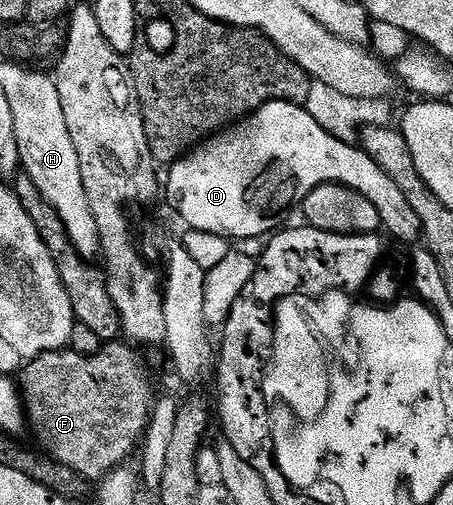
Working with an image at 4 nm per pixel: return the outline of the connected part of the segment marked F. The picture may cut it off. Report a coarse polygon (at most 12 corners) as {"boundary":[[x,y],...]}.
{"boundary":[[137,351],[37,355],[20,398],[41,450],[101,481],[156,391]]}

